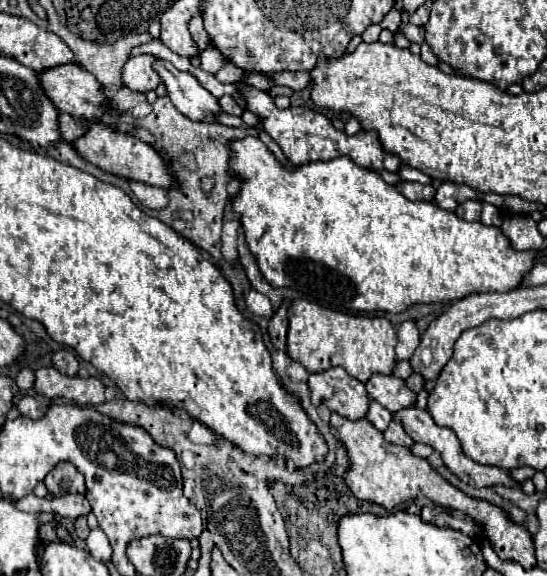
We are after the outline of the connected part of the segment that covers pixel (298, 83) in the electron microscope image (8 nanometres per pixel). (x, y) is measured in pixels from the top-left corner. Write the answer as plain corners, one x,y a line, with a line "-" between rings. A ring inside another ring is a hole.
282,70
282,72
278,72
278,74
272,74
272,76
270,76
270,82
280,84
280,86
288,86
288,88
292,88
292,90
304,90
304,88
308,86
310,78
308,78
308,72
302,72
302,70
298,70
298,72

